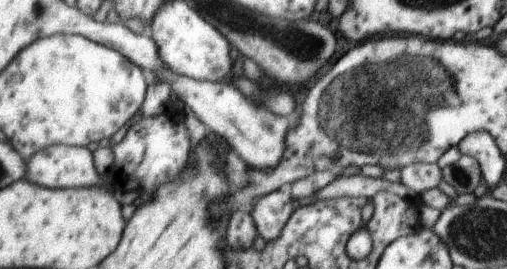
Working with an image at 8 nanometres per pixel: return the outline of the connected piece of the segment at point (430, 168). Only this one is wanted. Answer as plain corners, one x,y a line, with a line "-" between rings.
415,162
401,168
401,183
418,195
443,183
444,170
437,163

